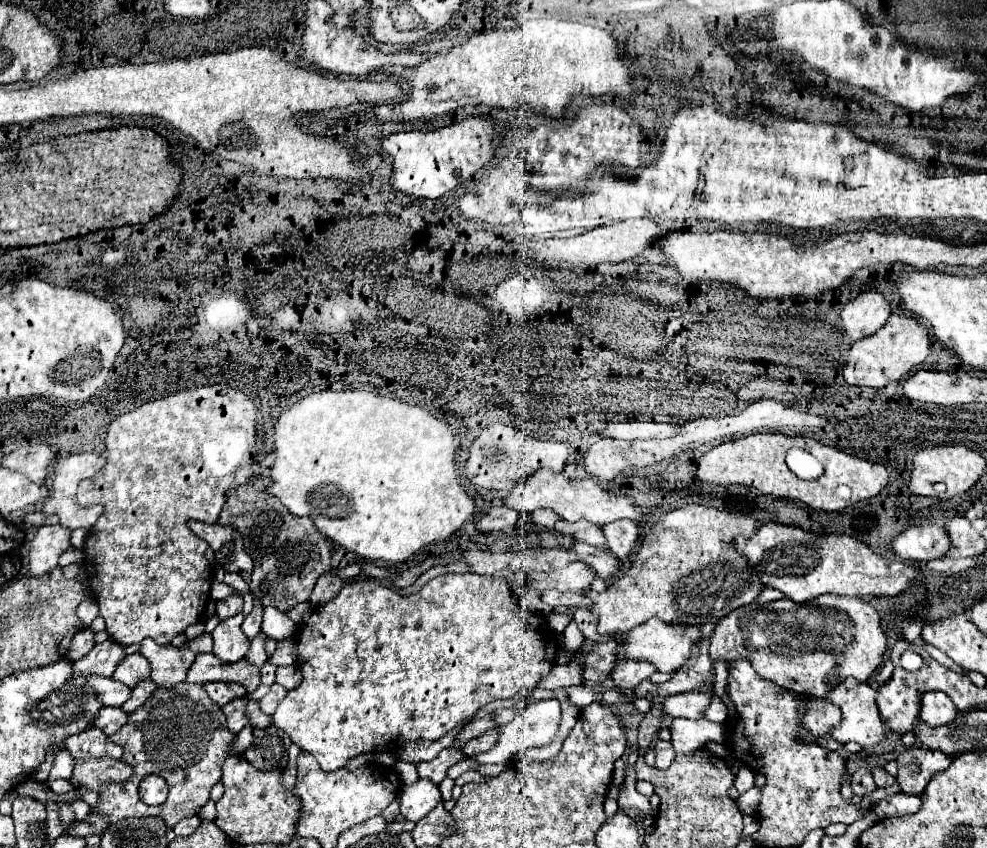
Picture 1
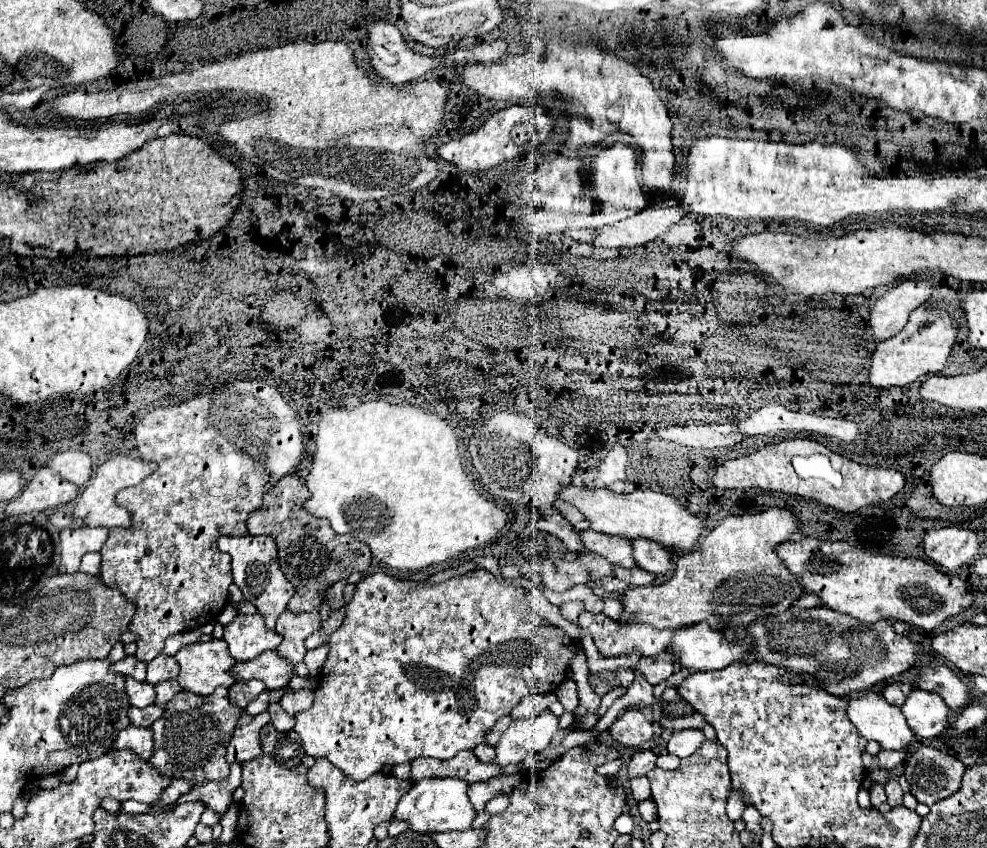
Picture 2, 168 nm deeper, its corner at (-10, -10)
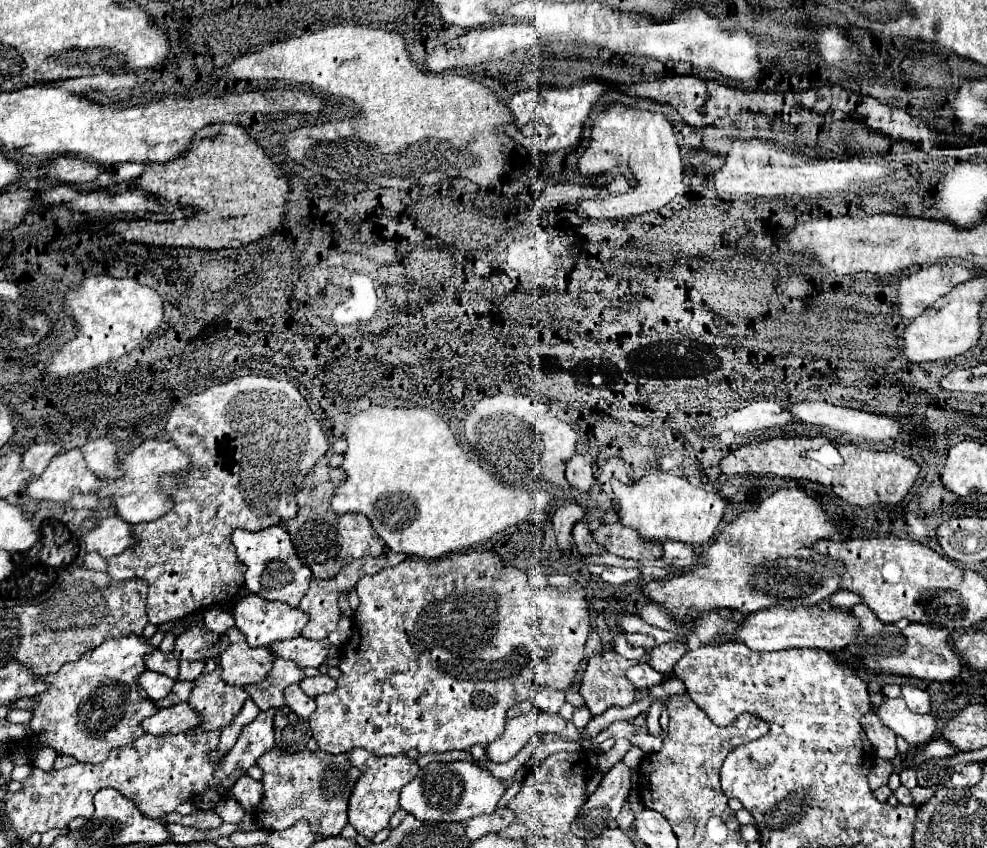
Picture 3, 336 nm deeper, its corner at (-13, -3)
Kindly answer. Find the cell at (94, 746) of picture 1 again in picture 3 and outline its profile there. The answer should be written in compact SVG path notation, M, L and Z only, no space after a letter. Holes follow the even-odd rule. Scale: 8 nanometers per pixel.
M175 704L169 708L161 708L155 716L143 720L143 728L147 734L175 734L175 732L187 732L189 728L195 728L203 722L203 718L187 704Z

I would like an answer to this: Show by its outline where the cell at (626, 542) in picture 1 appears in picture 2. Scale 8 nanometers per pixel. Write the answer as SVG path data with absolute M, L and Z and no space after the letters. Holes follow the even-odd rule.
M632 539L632 553L636 559L636 565L650 573L668 573L672 569L670 563L670 551L664 549L660 543L650 539Z

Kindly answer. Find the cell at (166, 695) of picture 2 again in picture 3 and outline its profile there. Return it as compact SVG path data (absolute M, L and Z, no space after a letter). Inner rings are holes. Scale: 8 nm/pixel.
M205 658L201 660L183 660L179 680L195 680L205 668Z

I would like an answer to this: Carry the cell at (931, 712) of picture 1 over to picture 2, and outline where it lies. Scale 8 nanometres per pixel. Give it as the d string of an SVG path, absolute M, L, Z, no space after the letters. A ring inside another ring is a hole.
M912 689L906 703L902 705L902 713L918 737L930 739L944 733L950 711L940 695Z

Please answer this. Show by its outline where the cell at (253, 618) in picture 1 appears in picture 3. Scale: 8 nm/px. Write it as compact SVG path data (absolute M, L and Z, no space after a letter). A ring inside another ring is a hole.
M269 526L259 532L245 532L235 530L233 532L233 544L237 548L237 556L241 562L245 562L245 586L259 594L265 600L273 602L287 602L297 606L299 600L307 594L309 582L313 578L311 568L303 566L303 562L295 556L295 546L291 542L289 532L283 526Z

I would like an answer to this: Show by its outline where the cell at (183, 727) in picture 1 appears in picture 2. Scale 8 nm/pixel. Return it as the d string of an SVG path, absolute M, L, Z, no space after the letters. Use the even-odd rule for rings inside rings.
M218 687L210 697L180 691L176 699L166 705L160 719L152 723L154 755L148 763L152 769L168 779L192 781L192 789L206 781L222 781L228 777L226 747L232 739L240 709L228 701L228 689Z

